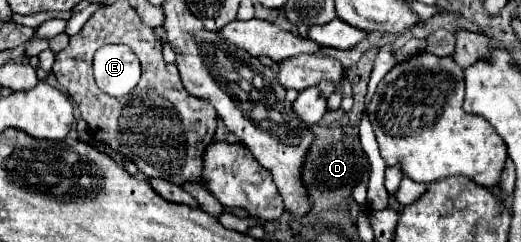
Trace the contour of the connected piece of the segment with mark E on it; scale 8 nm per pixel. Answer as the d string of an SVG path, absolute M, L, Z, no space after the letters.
M102 45L94 55L94 79L100 91L124 97L140 81L140 61L128 45Z

